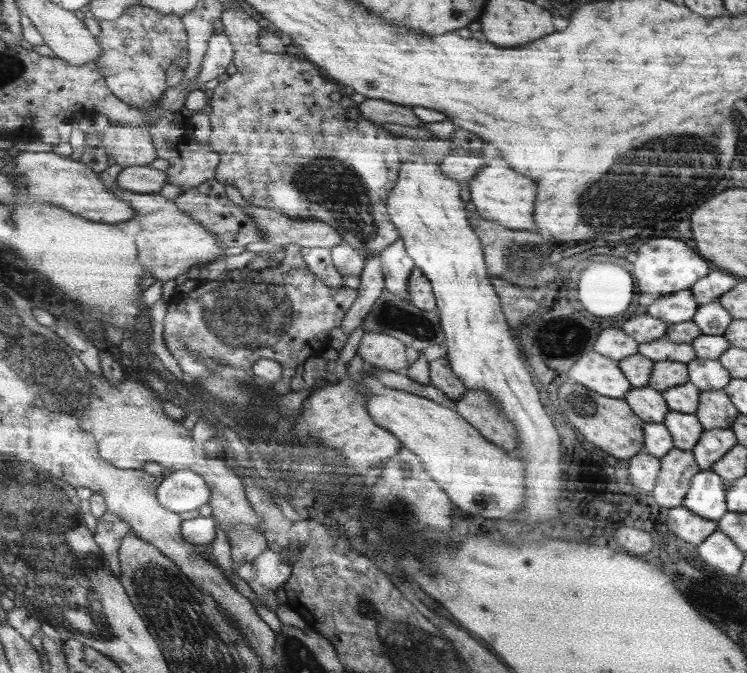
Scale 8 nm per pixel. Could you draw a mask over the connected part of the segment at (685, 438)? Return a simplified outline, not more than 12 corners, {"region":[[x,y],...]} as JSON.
{"region":[[669,411],[673,445],[691,451],[705,432],[695,413]]}

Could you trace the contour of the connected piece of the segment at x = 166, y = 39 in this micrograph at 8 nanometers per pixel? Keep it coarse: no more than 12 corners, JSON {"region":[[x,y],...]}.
{"region":[[132,6],[102,20],[108,87],[156,110],[186,68],[181,16]]}

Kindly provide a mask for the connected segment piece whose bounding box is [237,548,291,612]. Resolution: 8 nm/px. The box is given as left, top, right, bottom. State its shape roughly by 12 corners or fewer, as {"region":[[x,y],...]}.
{"region":[[267,548],[237,571],[268,609],[291,575],[289,561]]}

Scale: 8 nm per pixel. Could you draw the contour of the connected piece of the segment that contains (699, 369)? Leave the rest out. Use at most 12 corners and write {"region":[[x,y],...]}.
{"region":[[717,360],[688,362],[689,381],[702,391],[731,381]]}

